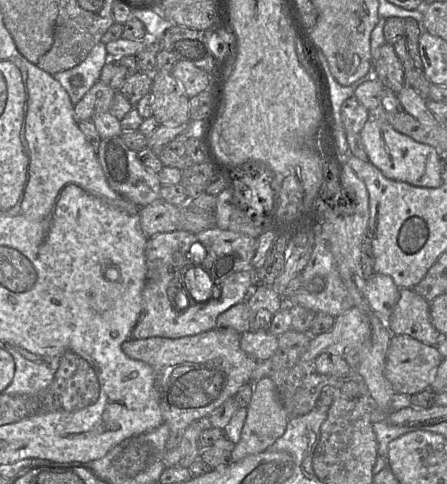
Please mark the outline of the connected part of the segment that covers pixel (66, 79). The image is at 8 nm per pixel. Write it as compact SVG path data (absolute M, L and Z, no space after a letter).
M100 41L79 65L51 74L67 91L74 106L100 80L101 70L110 59L105 45Z

